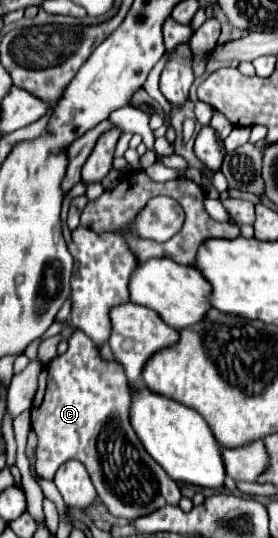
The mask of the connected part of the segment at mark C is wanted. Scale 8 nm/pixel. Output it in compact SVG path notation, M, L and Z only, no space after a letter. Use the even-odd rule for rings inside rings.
M79 329L69 339L69 349L63 355L57 355L53 361L45 365L45 369L39 375L39 393L37 397L41 403L33 403L31 407L31 427L37 433L39 445L37 445L37 463L35 471L39 477L53 481L55 471L69 459L77 459L87 467L87 473L91 475L91 481L97 489L97 495L101 503L107 507L107 511L113 517L121 517L127 521L135 521L147 513L153 513L155 509L169 505L177 505L181 499L181 491L155 461L151 461L149 453L143 449L141 441L135 437L135 431L129 423L129 405L131 405L131 393L127 377L123 375L123 369L117 361L113 361L113 371L107 371L107 361L101 359L95 343L81 333Z

